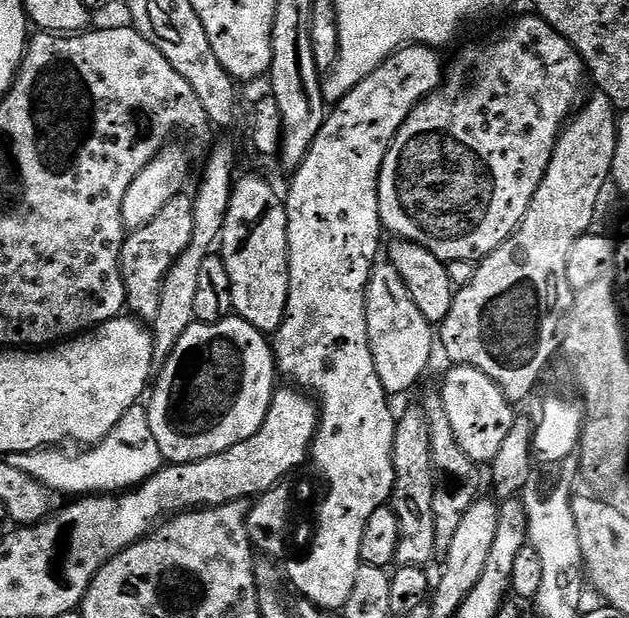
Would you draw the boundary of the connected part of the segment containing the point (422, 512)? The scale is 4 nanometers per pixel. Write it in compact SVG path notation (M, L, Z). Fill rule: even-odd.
M420 408L409 409L405 417L403 415L397 417L393 462L395 463L395 483L393 484L391 508L399 519L399 547L397 548L396 564L425 567L437 553L435 515L431 507L435 474L433 460L429 454L427 422Z

